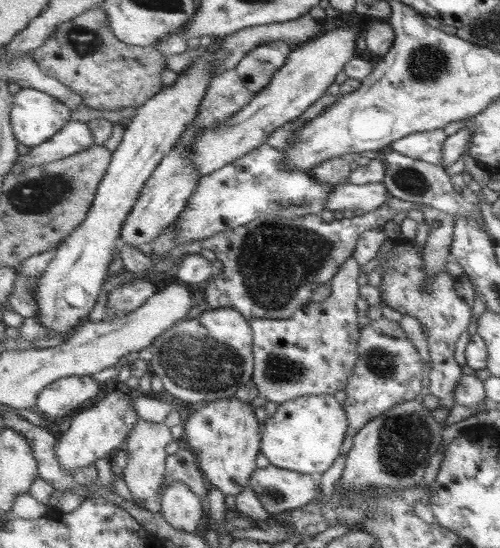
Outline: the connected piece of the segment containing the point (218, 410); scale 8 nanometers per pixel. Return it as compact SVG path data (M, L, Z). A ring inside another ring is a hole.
M237 399L209 403L189 417L185 425L189 447L195 449L199 457L199 469L205 473L209 487L215 487L223 497L237 499L247 487L251 487L251 481L257 473L257 455L263 447L259 429L261 423L255 419L253 409Z

